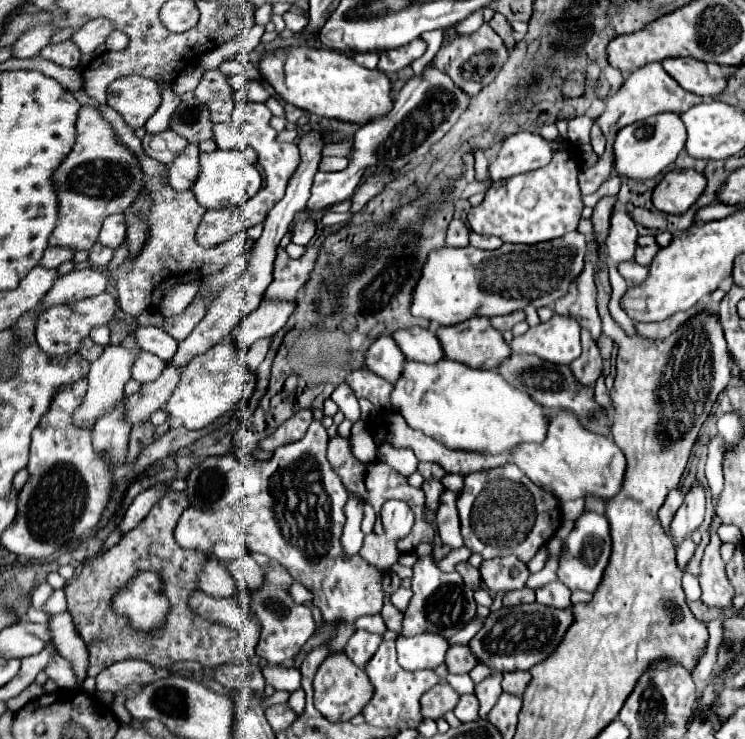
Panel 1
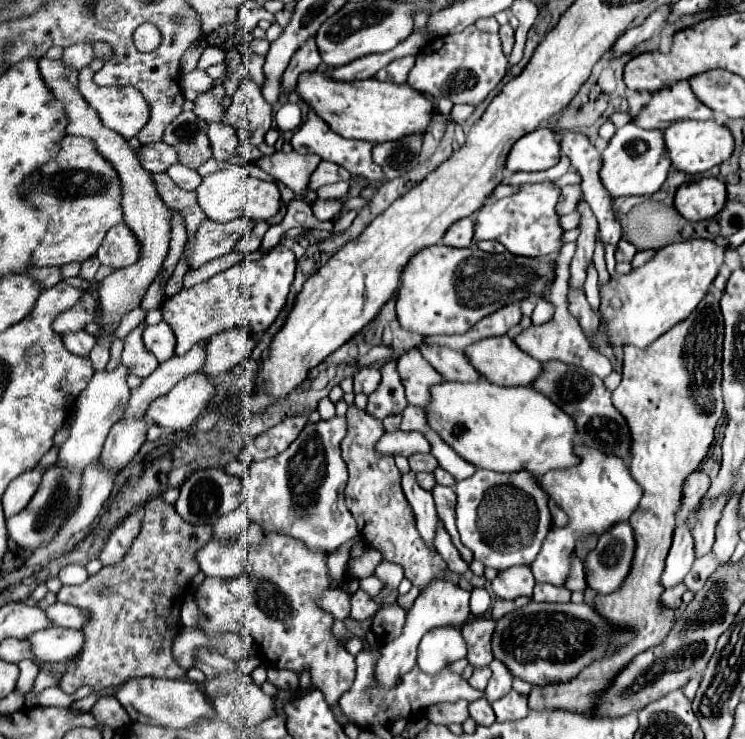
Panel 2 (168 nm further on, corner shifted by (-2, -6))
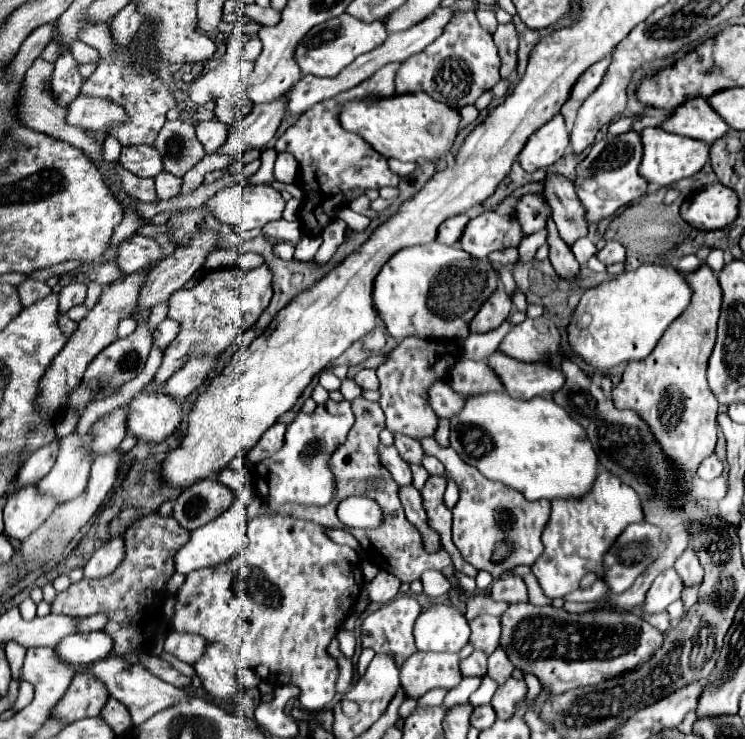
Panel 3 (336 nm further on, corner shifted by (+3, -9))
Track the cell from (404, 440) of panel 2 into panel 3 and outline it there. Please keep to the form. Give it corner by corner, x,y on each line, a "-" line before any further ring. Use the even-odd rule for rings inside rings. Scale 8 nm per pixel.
427,437
421,439
423,449
427,455
437,457
445,469
447,477
455,479
459,487
459,503
455,505
453,511
453,543
461,551
463,559
471,563
473,567
491,573
495,579
501,577
503,571
513,569
517,565
531,565
535,559
543,553
543,543
541,543
541,533
543,527
547,525
549,513
551,513
551,501
541,499
541,501
527,501
519,491
503,485
503,483
493,483
485,475
481,475
475,467
467,465
461,461
461,457
455,453
453,447
439,447
435,439
-
499,541
511,541
517,545
517,551
509,555
503,563
493,563
491,553

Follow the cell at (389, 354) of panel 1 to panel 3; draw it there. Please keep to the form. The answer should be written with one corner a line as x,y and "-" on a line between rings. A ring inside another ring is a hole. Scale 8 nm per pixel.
435,383
429,389
429,403
439,417
451,419
451,415
457,415
463,409
465,401
467,399
463,395
455,393
447,383

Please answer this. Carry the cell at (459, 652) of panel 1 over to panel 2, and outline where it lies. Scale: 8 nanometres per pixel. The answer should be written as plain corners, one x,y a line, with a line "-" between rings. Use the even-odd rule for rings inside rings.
474,618
462,628
462,636
468,646
466,660
474,668
488,666
492,662
492,652
490,652
490,636
494,630
494,622
486,618

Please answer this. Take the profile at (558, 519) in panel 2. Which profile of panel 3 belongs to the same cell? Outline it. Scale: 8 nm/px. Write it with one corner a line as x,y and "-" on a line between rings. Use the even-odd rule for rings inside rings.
507,393
471,395
465,409
451,419
451,447
487,479
517,489
529,501
581,499
599,475
599,459
583,427
551,397
519,401

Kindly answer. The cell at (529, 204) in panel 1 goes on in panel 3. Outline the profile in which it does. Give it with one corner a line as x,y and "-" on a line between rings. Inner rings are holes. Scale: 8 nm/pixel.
483,213
467,223
457,245
475,259
485,259
489,253
507,247
519,247
523,231
515,217

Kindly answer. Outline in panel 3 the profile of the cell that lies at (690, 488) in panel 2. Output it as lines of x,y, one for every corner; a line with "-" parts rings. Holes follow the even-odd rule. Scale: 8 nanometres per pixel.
713,453
713,455
709,455
707,459
701,461
701,465
699,465
699,469
697,469
697,475
699,475
699,477
707,477
707,481
711,481
711,479
719,477
719,475
723,473
723,469
725,469
723,461

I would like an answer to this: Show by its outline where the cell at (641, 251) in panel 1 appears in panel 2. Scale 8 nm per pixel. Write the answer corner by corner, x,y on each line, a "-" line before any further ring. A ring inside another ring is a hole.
620,240
618,248
616,248
616,262
632,262
632,258
636,256
636,246
628,240

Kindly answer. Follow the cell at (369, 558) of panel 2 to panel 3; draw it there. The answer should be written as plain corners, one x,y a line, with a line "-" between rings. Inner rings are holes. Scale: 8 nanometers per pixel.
261,513
253,519
249,519
247,523
247,539
249,543
229,561
217,565
217,567
207,567
207,569
199,569
193,571
185,577
185,583
179,587
177,595
175,595
175,613
171,617
171,629
173,631
191,631
197,633
201,637
205,637
207,641
235,641
237,645
237,657
239,663
247,669
251,669
261,681
271,683
273,687
279,685
297,685
303,693
303,707
307,711
319,711
323,707
327,707
333,697
335,697
335,681
337,681
337,661
327,653
327,647
331,643
331,639
337,635
337,631
341,629
343,621
349,617
351,609
355,607
359,595
361,595
361,587
363,587
363,573
361,573
361,565
359,565
359,555
355,553
355,549
351,547
343,547
337,545
327,533
325,527
319,523
311,523
311,521
303,521
303,519
295,519
293,515
289,517
281,517
281,515
267,515

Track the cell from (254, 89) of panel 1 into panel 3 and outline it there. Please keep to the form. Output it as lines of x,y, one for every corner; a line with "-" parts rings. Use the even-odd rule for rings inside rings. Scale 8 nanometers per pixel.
253,37
253,39
245,45
245,49
243,49
243,59
255,61
259,55
261,55
261,39
259,39
259,37

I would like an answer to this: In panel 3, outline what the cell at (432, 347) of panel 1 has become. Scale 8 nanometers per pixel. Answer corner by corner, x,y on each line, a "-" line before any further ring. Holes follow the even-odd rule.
469,359
457,361
457,365
453,365
451,369
447,383
461,395
481,395
489,391
495,391
495,393
503,391
503,383
499,383
499,377
495,375
495,371
491,371
491,367
485,361
481,363
475,363

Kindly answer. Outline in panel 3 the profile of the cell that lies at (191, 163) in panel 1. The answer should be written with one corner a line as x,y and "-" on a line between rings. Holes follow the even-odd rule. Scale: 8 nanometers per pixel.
161,171
157,177
155,177
155,191
157,191
157,201
165,201
165,199
171,199
179,193
181,189
181,179
167,173
167,171

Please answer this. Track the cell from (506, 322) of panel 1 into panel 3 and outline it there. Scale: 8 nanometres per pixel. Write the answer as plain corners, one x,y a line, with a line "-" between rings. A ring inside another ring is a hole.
499,287
491,299
487,299
483,303
483,307
479,309
479,313
471,319
471,333
487,333
491,329
497,329
511,313
513,303
511,297
505,293
503,287

